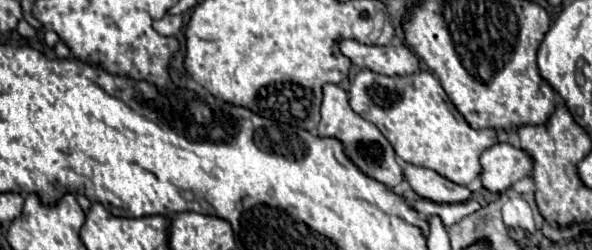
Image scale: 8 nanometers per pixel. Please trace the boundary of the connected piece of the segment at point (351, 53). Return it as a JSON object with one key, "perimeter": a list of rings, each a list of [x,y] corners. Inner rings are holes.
{"perimeter":[[[340,41],[340,51],[362,69],[382,75],[412,75],[418,71],[418,57],[406,47],[376,47],[358,41]]]}

